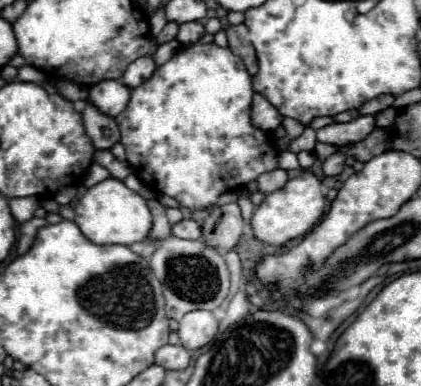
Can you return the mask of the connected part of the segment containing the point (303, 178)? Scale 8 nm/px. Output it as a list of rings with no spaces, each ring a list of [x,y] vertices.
[[[303,171],[301,175],[289,179],[283,189],[265,195],[265,199],[261,201],[261,205],[255,209],[251,217],[251,229],[259,241],[279,247],[311,231],[313,225],[323,215],[323,211],[325,211],[325,195],[321,191],[321,181],[311,171]]]

